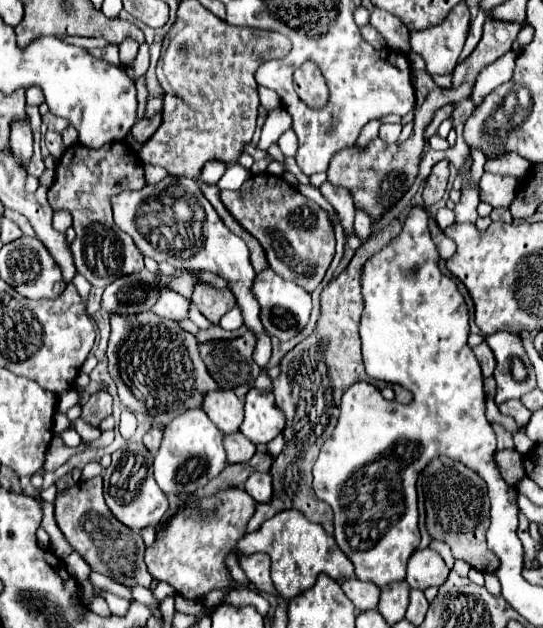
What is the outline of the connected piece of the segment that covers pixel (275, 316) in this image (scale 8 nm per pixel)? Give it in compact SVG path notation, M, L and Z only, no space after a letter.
M265 269L257 275L253 293L257 295L257 301L261 305L261 319L265 321L265 329L271 337L277 337L279 341L289 341L307 325L313 303L311 303L311 295L303 291L299 285L281 279L271 269Z

